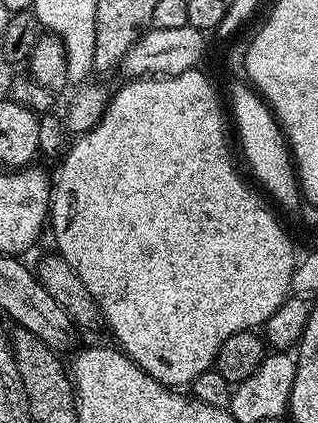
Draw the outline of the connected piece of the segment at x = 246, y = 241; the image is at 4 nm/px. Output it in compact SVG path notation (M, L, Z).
M199 68L191 69L185 73L179 73L173 77L167 75L153 75L151 77L142 77L139 79L129 80L129 85L121 87L117 93L111 94L108 108L104 114L100 116L100 121L93 129L87 133L79 134L75 139L76 142L67 146L66 152L63 154L62 160L59 162L60 170L54 173L52 182L52 203L50 206L50 233L52 229L52 237L56 240L55 252L64 258L66 263L70 263L70 267L78 275L78 279L82 279L82 283L86 287L86 291L92 296L92 300L98 303L100 315L103 324L108 325L110 332L116 336L115 344L119 346L122 352L131 359L131 361L142 371L146 371L154 380L160 381L169 387L188 387L198 375L202 375L207 369L213 368L216 356L218 355L218 347L222 347L222 343L226 343L226 339L230 339L230 335L235 333L246 333L256 331L263 326L265 321L270 319L270 315L274 315L274 311L278 311L278 307L283 301L288 300L290 296L292 271L298 264L298 253L292 250L292 241L288 238L288 233L282 226L276 222L276 217L248 190L246 182L240 178L240 173L236 170L236 165L232 162L232 153L228 150L228 141L224 138L224 113L220 110L220 97L216 94L216 89L212 86L212 81L206 74L200 73Z

